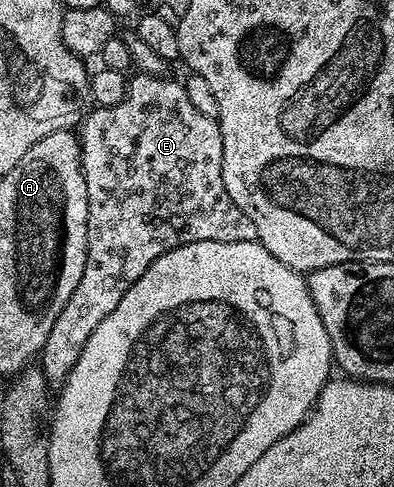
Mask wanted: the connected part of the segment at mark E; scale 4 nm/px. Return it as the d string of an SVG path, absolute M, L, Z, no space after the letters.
M133 74L128 79L126 97L122 97L122 101L118 101L118 105L93 106L78 124L80 164L84 170L86 197L88 198L88 260L86 261L86 269L82 269L82 281L78 281L78 287L74 289L74 293L70 293L70 301L66 301L62 313L58 313L58 321L54 321L54 329L50 329L50 337L46 337L46 345L38 356L38 366L48 379L49 384L63 384L70 369L74 369L74 361L78 361L86 341L90 339L90 333L94 333L94 329L98 329L98 325L102 325L106 316L114 313L114 308L117 307L118 301L122 301L126 289L130 289L130 285L134 285L134 281L138 281L142 277L142 273L146 273L146 269L150 269L150 265L154 261L158 261L158 257L162 257L167 251L173 251L182 245L190 245L198 241L250 243L256 239L254 221L250 221L250 217L246 217L246 213L242 213L242 209L238 209L238 205L234 205L234 201L230 201L230 193L226 193L226 185L222 181L222 133L219 122L216 119L206 117L199 109L194 109L190 97L186 97L183 82L177 81L175 83L174 80L168 78L164 75Z

